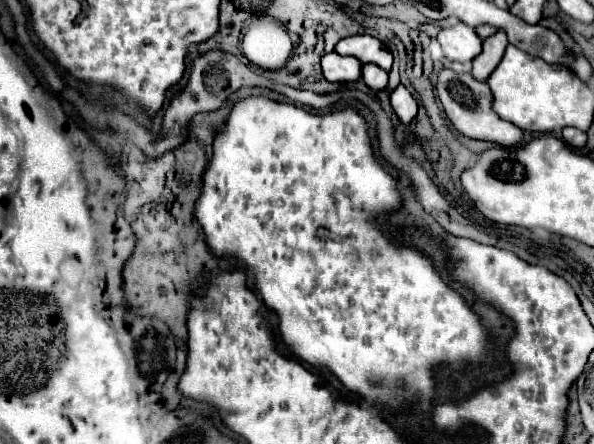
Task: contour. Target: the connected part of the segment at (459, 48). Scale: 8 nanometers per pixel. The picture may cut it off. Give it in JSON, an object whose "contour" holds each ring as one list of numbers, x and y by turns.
{"contour":[[462,22,450,28,442,28,438,32,438,42,444,50,444,56,456,62,474,60,482,52,482,40,472,28]]}

